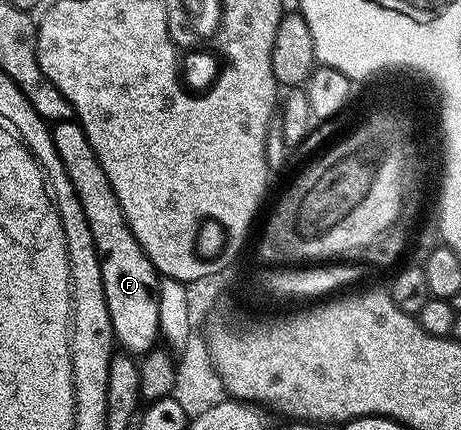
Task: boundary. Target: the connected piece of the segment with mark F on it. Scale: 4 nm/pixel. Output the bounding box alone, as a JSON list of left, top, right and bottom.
[51,119,161,354]

